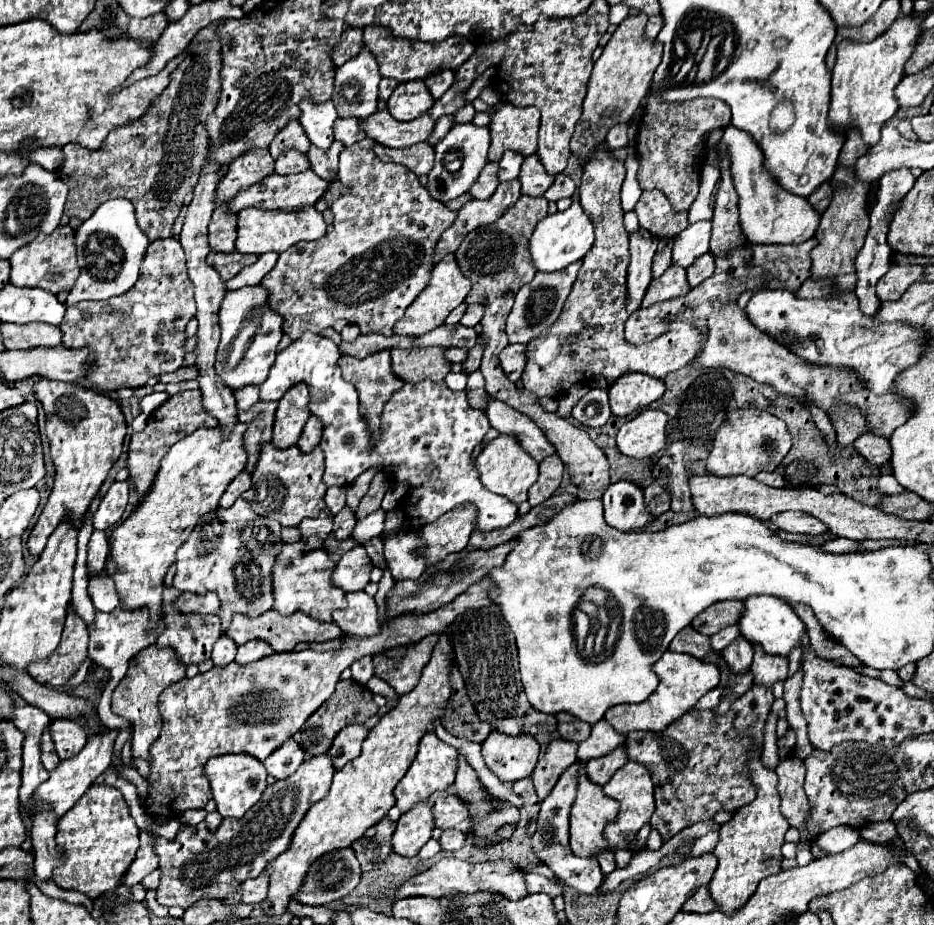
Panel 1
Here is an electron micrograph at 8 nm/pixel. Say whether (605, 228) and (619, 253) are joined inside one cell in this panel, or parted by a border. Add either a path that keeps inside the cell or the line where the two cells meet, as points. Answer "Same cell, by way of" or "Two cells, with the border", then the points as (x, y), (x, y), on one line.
Same cell, by way of (616, 237)

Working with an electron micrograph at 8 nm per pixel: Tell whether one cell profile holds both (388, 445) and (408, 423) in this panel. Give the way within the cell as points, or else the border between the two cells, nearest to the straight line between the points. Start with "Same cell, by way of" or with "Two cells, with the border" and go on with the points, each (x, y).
Same cell, by way of (394, 428)

